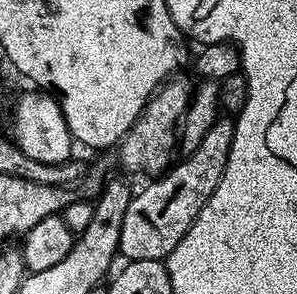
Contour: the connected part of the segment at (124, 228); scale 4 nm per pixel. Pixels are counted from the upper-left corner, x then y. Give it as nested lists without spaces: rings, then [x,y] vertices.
[[[219,115],[218,120],[208,126],[208,134],[204,134],[200,146],[185,153],[183,164],[175,163],[161,176],[151,179],[147,188],[138,188],[133,193],[124,213],[124,224],[120,226],[118,246],[119,253],[126,255],[127,261],[165,261],[172,250],[176,250],[180,238],[188,234],[192,222],[196,222],[200,210],[204,210],[208,198],[212,198],[216,186],[220,186],[220,178],[224,178],[235,127],[235,121],[229,115]]]

